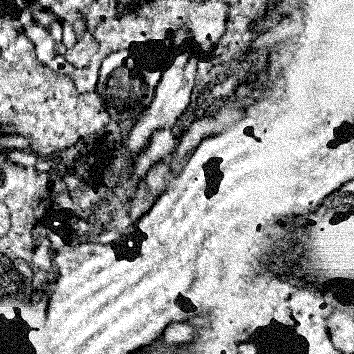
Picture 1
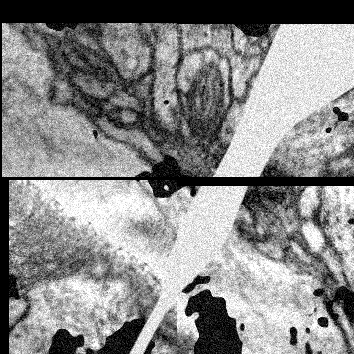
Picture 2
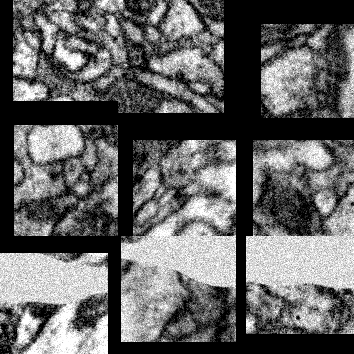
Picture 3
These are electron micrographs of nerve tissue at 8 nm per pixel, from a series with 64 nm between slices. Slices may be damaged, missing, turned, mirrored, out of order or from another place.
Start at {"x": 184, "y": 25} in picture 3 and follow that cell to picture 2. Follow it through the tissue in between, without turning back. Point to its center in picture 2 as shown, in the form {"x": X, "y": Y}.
{"x": 121, "y": 39}

